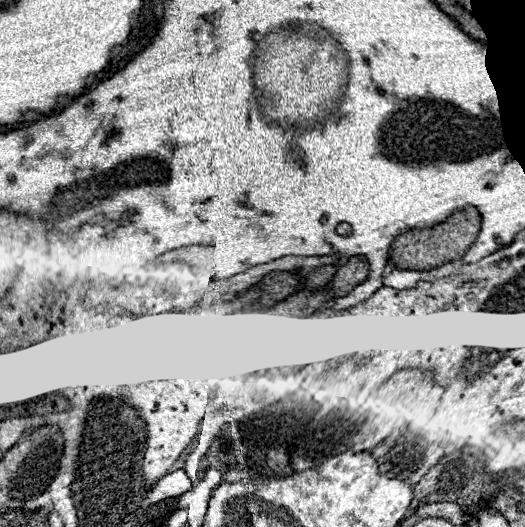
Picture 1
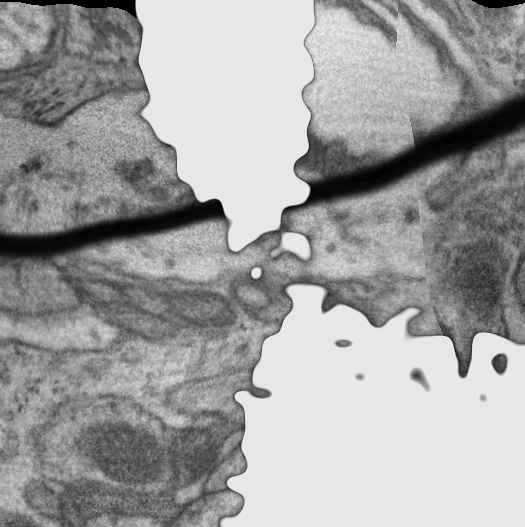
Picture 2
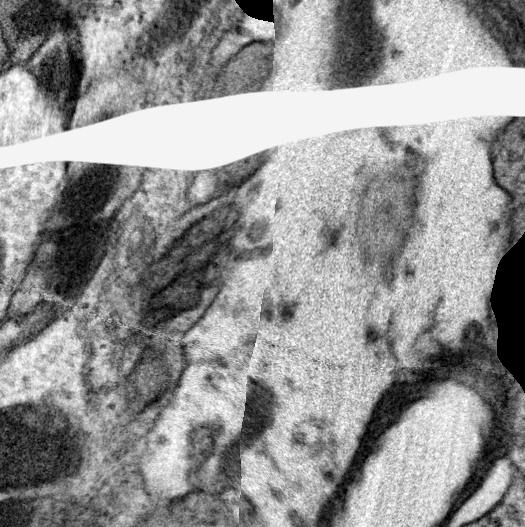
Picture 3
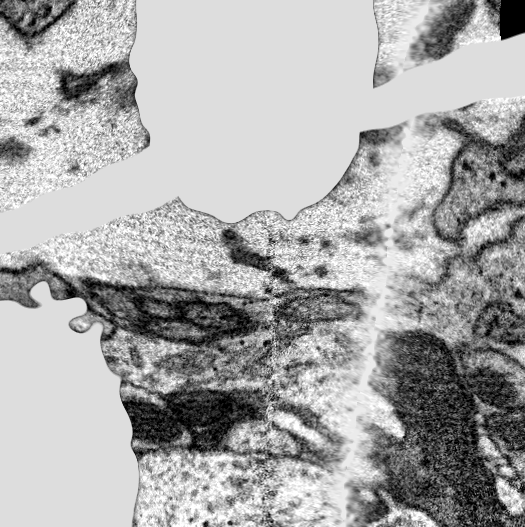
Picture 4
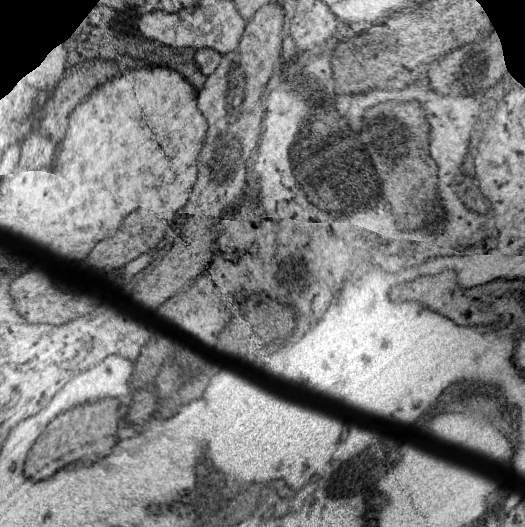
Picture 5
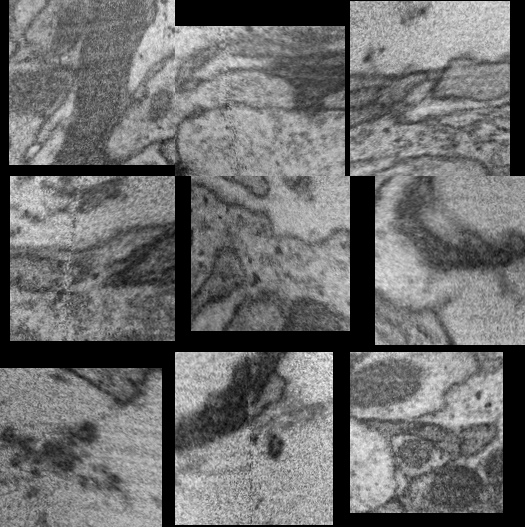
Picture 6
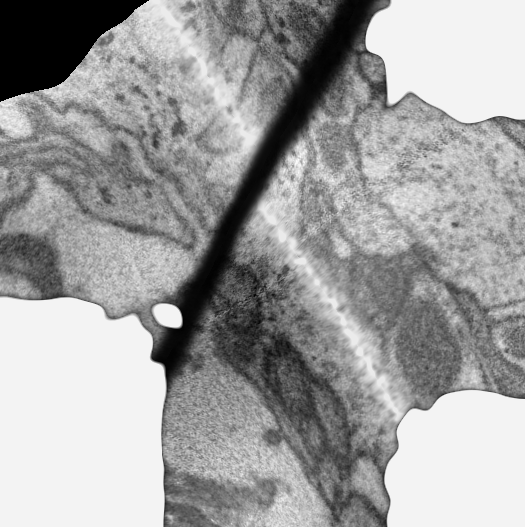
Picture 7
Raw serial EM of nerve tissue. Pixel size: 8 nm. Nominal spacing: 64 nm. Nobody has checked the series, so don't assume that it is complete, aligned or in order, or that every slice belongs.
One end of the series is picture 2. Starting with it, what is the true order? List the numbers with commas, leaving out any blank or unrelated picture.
2, 5, 7, 6, 4, 3, 1

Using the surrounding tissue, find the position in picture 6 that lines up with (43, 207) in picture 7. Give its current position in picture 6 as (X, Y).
(411, 263)

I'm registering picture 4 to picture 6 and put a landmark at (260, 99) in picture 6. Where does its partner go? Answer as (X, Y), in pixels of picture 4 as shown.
(236, 442)

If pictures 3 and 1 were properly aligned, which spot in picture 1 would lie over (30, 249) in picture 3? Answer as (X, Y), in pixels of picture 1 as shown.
(278, 476)

